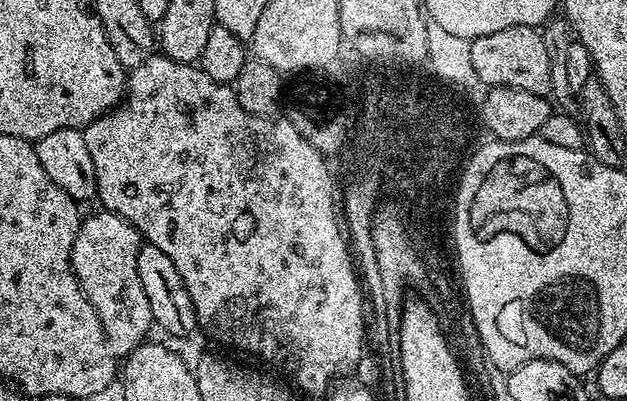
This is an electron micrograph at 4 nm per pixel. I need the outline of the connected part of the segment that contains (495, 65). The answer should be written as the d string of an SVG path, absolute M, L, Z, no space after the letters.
M511 26L510 28L502 28L498 32L490 32L490 36L482 36L481 38L471 39L472 47L470 48L470 57L474 60L474 72L477 79L481 83L485 82L485 87L491 88L494 86L509 86L510 88L518 88L522 92L534 92L535 94L547 95L551 91L550 78L550 59L546 54L546 47L543 43L541 31L534 26Z

